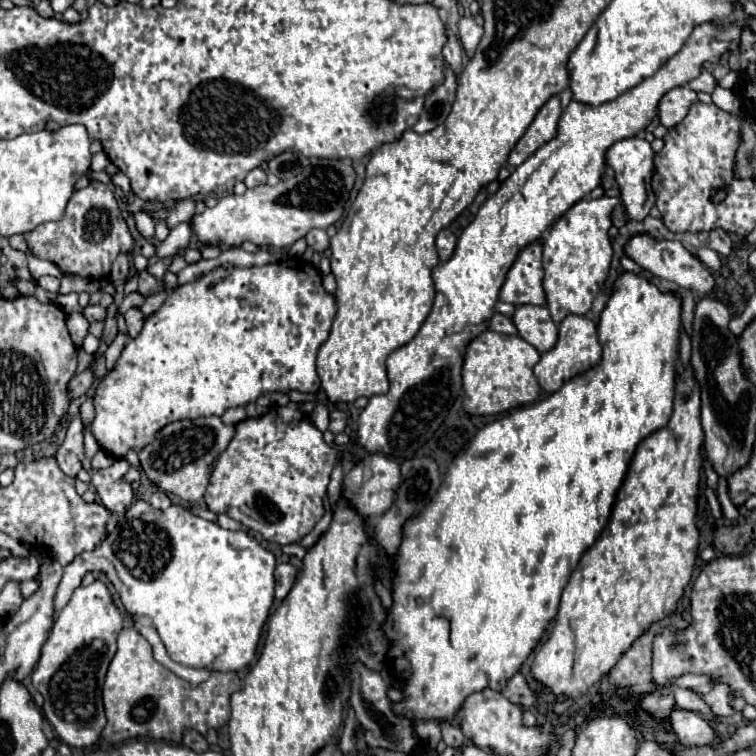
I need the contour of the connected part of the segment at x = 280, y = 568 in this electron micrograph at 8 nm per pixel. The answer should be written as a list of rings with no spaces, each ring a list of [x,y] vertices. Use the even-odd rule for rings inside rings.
[[[278,564],[276,566],[276,600],[282,602],[286,594],[292,590],[298,576],[298,568],[294,564]]]

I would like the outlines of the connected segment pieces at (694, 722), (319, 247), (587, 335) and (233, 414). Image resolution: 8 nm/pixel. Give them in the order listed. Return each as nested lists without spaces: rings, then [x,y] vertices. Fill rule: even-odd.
[[[674,710],[672,716],[672,730],[676,740],[684,746],[704,746],[714,742],[714,730],[710,724],[690,710]]]
[[[310,230],[310,232],[306,234],[306,242],[308,242],[308,246],[314,248],[316,252],[324,252],[324,250],[330,246],[326,230]]]
[[[566,316],[560,324],[560,336],[558,342],[552,350],[544,352],[540,362],[534,366],[534,374],[542,386],[542,390],[546,390],[548,394],[556,392],[564,382],[572,380],[574,376],[580,376],[582,372],[590,370],[592,366],[596,366],[602,358],[602,348],[596,336],[596,324],[592,320],[588,320],[586,316]]]
[[[230,408],[230,410],[226,410],[226,412],[222,414],[224,424],[238,424],[238,422],[242,422],[244,418],[246,418],[246,410],[244,410],[244,408]]]

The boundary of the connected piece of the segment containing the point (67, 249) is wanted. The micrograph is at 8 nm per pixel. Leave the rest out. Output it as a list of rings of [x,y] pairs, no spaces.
[[[92,182],[88,188],[76,190],[62,220],[40,224],[40,228],[24,234],[24,238],[34,256],[54,262],[64,274],[76,274],[90,280],[108,276],[116,256],[120,252],[130,252],[134,246],[132,234],[120,216],[114,192],[102,182]]]

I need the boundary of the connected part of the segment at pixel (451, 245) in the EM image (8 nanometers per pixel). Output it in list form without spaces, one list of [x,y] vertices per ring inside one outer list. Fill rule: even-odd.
[[[448,228],[440,230],[438,236],[436,236],[436,250],[438,250],[440,260],[442,260],[442,262],[448,260],[448,258],[452,256],[454,248],[456,248],[456,236],[454,236]]]

